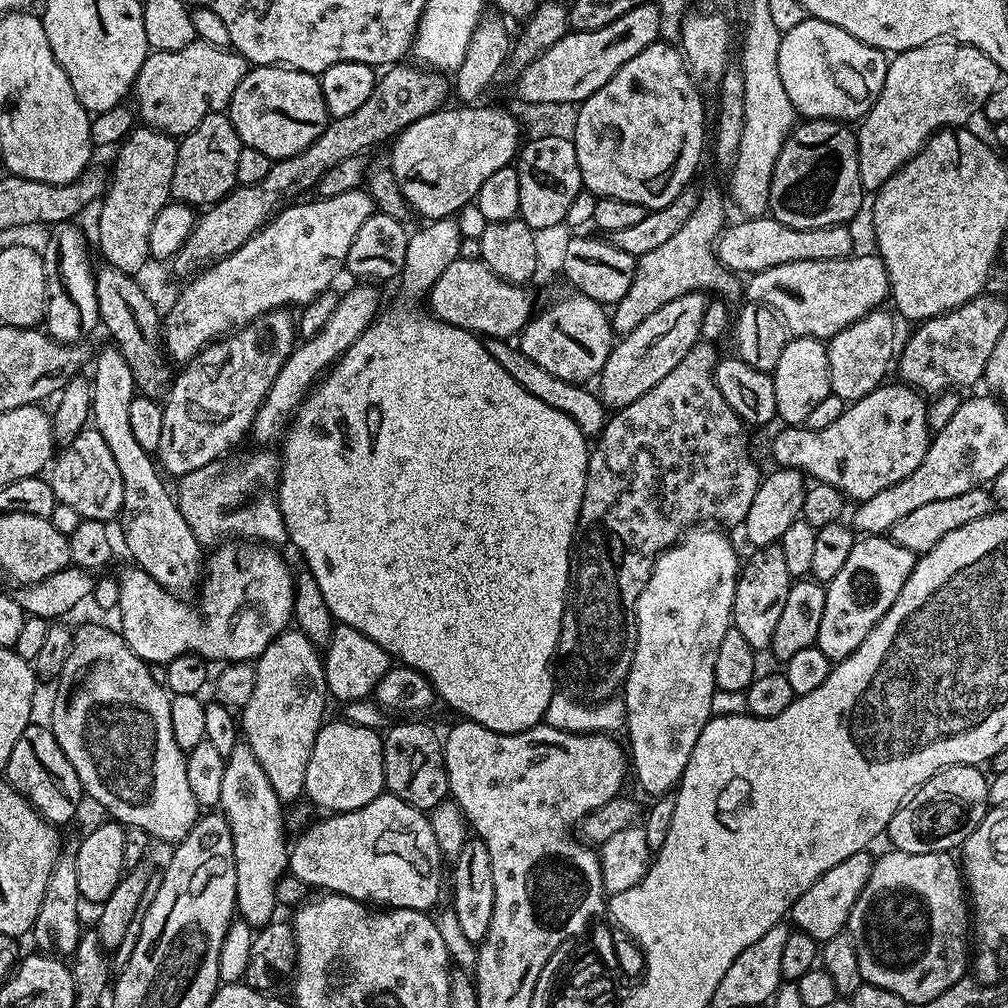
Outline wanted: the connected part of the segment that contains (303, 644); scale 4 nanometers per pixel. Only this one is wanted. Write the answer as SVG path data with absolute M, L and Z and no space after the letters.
M285 630L266 646L254 667L254 694L250 694L250 702L242 709L243 739L265 770L278 798L282 802L301 799L306 782L306 762L310 762L314 738L318 738L318 730L326 720L324 707L330 704L324 661L317 645L312 644L306 634Z

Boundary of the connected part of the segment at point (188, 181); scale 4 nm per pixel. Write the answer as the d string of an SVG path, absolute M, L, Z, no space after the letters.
M212 112L194 130L190 130L176 145L174 178L172 179L173 201L193 206L211 206L218 203L237 187L238 154L241 142L234 130L232 120L224 112Z

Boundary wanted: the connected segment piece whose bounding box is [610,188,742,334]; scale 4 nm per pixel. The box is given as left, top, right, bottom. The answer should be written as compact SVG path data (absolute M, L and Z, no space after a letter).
M716 188L703 189L685 225L669 241L637 259L630 290L626 290L626 294L610 312L613 333L623 334L634 330L638 322L646 322L654 310L662 310L666 302L674 302L674 298L682 298L682 294L718 290L717 293L730 302L739 294L741 296L741 279L717 259L713 250L727 220L721 192Z

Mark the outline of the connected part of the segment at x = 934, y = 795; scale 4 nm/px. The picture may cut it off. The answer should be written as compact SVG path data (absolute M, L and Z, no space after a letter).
M955 764L942 769L934 778L926 781L908 801L890 818L887 839L892 839L891 847L906 854L934 854L935 852L952 852L963 845L964 839L982 822L982 818L990 811L988 802L989 777L980 773L975 764Z

